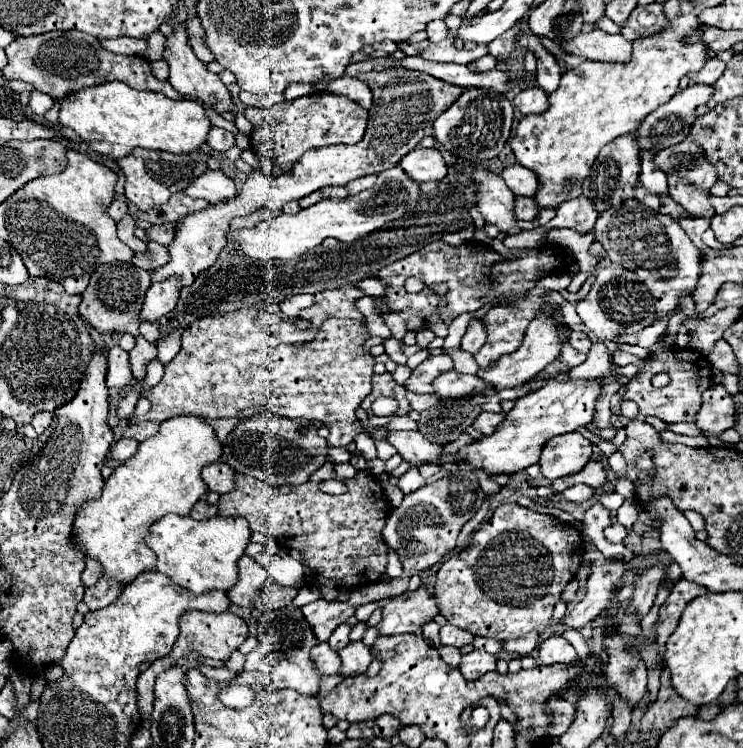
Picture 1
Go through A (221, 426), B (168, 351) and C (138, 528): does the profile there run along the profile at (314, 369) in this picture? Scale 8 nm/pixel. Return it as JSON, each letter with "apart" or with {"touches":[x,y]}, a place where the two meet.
{"A":{"touches":[224,418]},"B":{"touches":[179,349]},"C":{"touches":[185,414]}}

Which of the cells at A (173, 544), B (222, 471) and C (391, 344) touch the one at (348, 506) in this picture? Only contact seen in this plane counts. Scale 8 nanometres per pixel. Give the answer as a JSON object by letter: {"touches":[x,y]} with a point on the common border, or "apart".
{"A":{"touches":[239,516]},"B":{"touches":[233,489]},"C":"apart"}

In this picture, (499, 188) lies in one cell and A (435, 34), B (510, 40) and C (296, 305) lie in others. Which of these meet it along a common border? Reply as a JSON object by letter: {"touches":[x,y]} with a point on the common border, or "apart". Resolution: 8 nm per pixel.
{"A":"apart","B":"apart","C":"apart"}

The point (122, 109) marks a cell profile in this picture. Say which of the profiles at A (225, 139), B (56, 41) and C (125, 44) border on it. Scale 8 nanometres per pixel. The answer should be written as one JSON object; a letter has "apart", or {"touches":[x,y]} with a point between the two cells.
{"A":{"touches":[207,133]},"B":{"touches":[129,86]},"C":"apart"}

